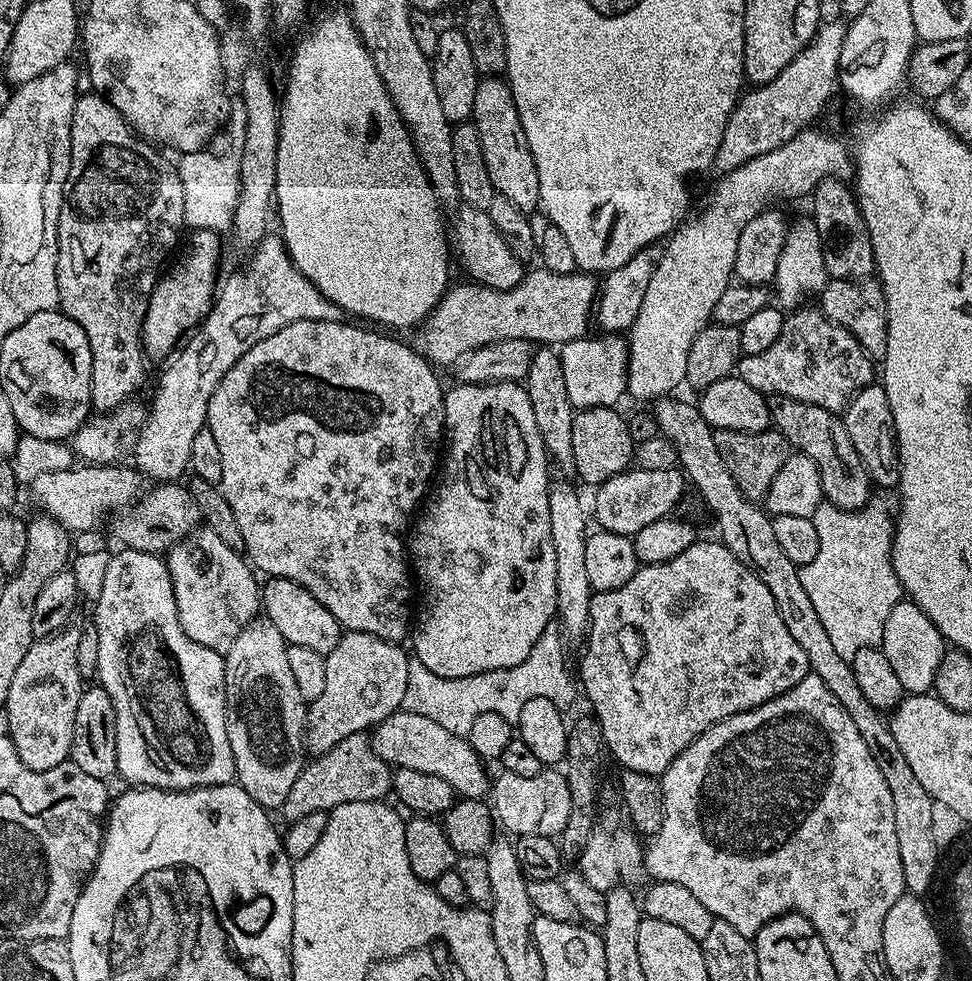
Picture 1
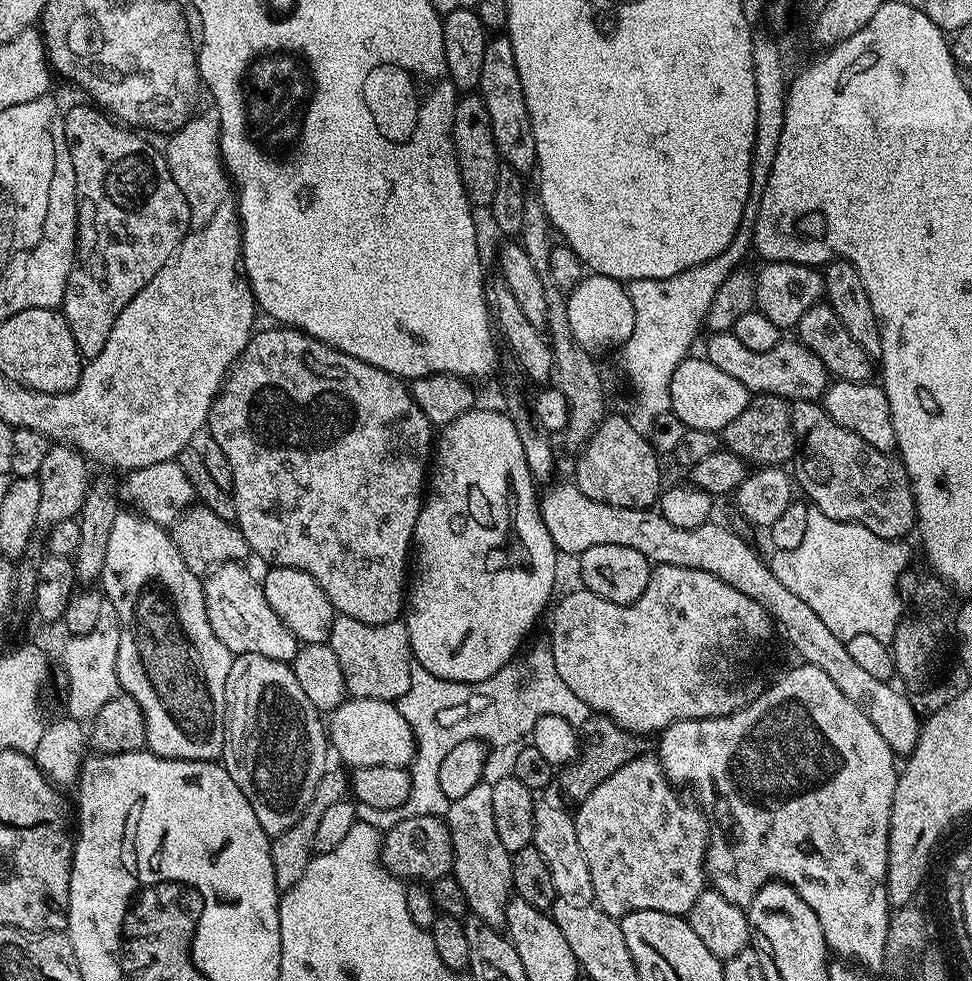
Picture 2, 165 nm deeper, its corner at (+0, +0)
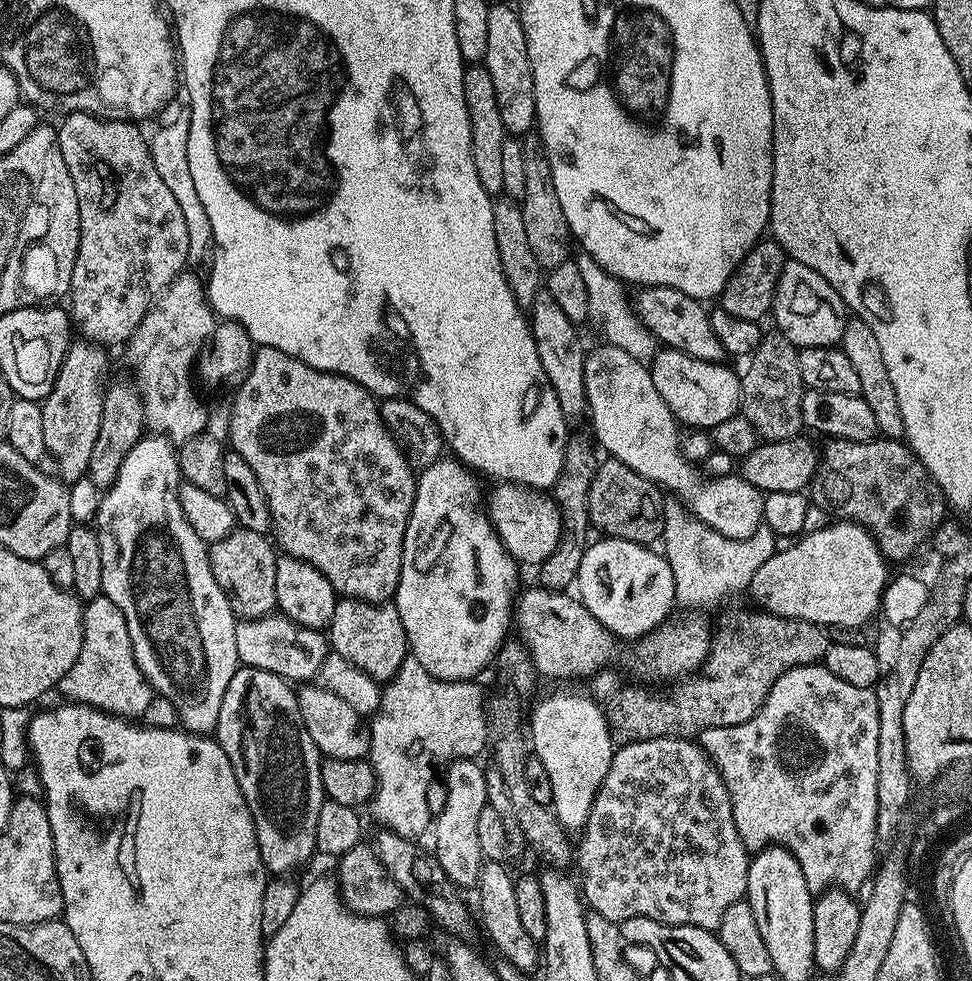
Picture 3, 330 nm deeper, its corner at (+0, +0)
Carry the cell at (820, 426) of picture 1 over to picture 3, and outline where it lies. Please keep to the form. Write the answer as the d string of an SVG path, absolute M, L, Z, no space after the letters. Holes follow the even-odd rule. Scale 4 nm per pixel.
M877 438L854 442L829 439L825 444L828 445L822 448L820 464L812 475L811 503L829 517L843 518L867 528L876 537L876 545L885 560L911 561L946 519L942 490L932 483L922 462L907 443L900 440Z

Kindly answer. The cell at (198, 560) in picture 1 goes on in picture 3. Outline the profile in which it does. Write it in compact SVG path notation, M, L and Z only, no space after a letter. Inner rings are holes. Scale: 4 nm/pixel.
M283 614L263 616L257 620L241 619L236 626L236 641L238 642L238 658L241 665L258 670L270 670L270 674L278 674L289 682L315 681L319 677L322 662L330 655L328 637L321 629L304 628Z

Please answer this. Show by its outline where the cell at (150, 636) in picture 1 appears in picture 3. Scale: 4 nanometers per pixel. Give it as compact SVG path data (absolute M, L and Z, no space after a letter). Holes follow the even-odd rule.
M145 434L126 454L118 478L101 495L94 527L102 546L102 593L118 606L126 618L134 658L153 693L170 698L178 710L180 724L189 732L215 733L222 694L230 686L240 664L236 626L238 617L227 592L218 586L210 570L209 545L186 522L180 501L180 457L171 440L159 434Z

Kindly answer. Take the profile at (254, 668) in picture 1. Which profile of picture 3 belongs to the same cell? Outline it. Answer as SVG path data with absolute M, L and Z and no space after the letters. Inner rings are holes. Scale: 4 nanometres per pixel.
M237 667L230 686L226 686L226 694L222 694L214 739L226 750L226 758L234 766L234 778L238 778L246 806L250 806L265 869L272 874L292 874L316 852L318 810L322 810L326 799L320 773L322 755L303 724L297 689L278 674L270 674L270 670Z

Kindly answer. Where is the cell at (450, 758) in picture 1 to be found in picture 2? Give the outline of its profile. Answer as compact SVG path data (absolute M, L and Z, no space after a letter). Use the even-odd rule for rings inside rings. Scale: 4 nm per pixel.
M360 697L345 699L329 715L326 731L333 753L337 753L353 769L362 766L407 767L411 765L416 752L416 739L409 723L402 717L399 707L389 700Z

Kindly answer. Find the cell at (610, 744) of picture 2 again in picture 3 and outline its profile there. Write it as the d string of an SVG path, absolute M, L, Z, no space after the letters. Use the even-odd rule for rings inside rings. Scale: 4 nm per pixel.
M736 608L722 613L720 621L714 624L708 659L691 676L675 681L669 692L623 686L614 698L607 700L603 705L604 717L613 741L622 745L671 736L696 738L711 728L738 726L758 714L774 682L786 670L823 661L830 640L824 637L826 632L821 625L755 611Z

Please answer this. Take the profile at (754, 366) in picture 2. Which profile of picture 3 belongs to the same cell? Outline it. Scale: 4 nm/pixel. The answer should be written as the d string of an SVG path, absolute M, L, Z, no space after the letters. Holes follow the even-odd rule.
M644 286L637 292L640 293L634 296L636 318L663 347L690 354L694 358L702 358L702 362L719 364L725 359L726 353L722 342L718 342L714 330L710 327L709 309L701 301L673 288Z

